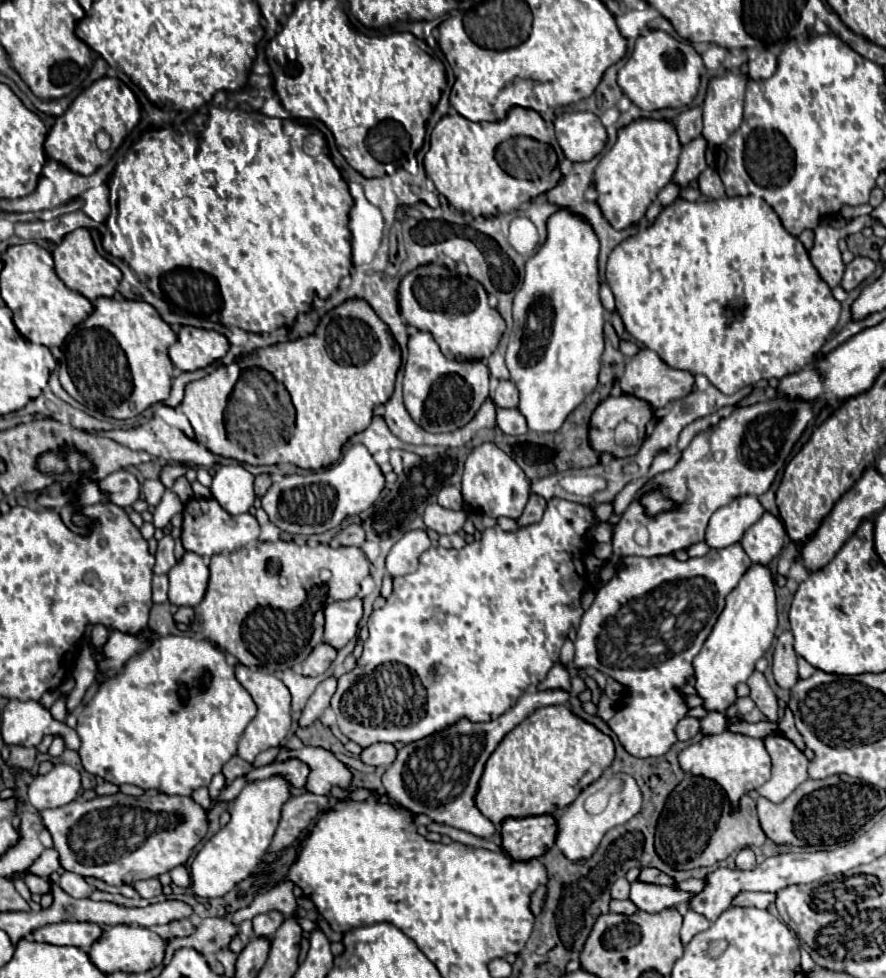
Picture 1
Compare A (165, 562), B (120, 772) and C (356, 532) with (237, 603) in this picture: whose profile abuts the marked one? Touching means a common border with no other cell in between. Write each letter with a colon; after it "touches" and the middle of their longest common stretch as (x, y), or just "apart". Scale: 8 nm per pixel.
A: apart
B: touches (212, 642)
C: touches (342, 546)

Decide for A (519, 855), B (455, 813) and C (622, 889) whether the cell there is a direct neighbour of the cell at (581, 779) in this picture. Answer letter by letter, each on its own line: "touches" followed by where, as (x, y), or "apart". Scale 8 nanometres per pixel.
A: touches (524, 817)
B: touches (490, 755)
C: apart

